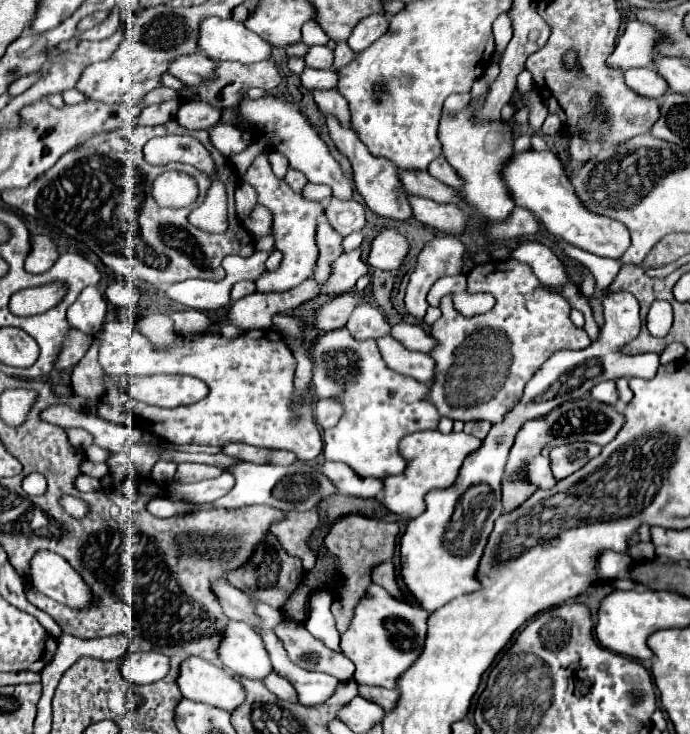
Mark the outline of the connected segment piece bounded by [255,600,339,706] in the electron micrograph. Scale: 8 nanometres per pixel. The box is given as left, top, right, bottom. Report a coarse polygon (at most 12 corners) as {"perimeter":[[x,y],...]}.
{"perimeter":[[255,600],[261,638],[275,670],[293,684],[305,706],[323,704],[339,680],[291,664],[273,626],[281,610]]}

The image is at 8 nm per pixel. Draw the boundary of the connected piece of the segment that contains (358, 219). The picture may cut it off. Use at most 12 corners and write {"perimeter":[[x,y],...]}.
{"perimeter":[[331,198],[325,216],[335,232],[349,236],[365,226],[357,200]]}

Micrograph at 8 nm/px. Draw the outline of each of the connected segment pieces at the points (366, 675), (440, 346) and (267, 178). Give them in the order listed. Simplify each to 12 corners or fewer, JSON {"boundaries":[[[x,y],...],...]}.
{"boundaries":[[[371,584],[343,636],[355,682],[397,688],[429,612]],[[491,260],[431,326],[429,400],[501,422],[557,350],[591,344],[529,264]],[[259,154],[243,174],[273,214],[283,262],[259,292],[295,288],[317,262],[323,204],[291,192]]]}

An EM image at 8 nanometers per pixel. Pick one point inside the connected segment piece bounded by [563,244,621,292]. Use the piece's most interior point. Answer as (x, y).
(604, 269)

